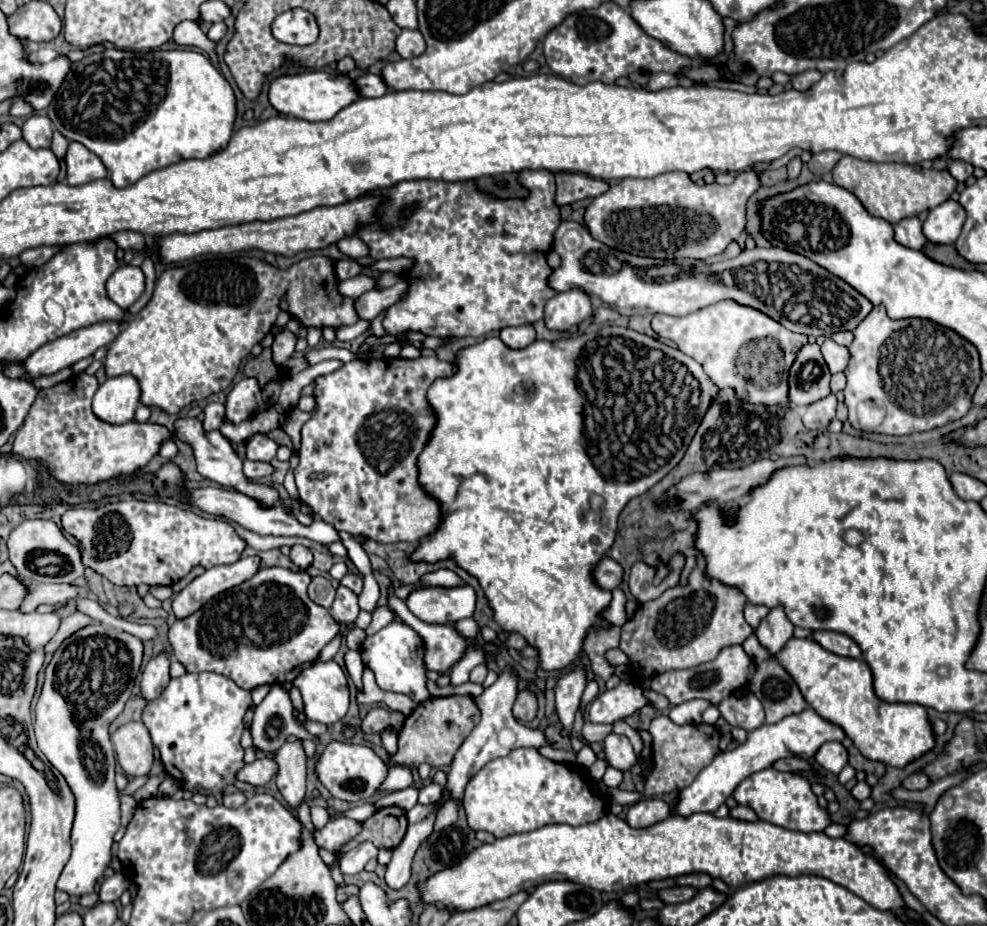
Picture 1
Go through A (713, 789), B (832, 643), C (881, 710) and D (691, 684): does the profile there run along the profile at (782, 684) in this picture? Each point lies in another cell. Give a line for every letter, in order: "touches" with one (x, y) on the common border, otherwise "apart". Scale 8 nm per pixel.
A: touches (784, 717)
B: apart
C: touches (792, 679)
D: touches (752, 676)

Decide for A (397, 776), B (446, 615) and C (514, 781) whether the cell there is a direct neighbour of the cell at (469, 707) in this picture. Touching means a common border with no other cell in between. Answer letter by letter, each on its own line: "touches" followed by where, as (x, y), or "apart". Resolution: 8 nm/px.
A: touches (400, 765)
B: apart
C: apart

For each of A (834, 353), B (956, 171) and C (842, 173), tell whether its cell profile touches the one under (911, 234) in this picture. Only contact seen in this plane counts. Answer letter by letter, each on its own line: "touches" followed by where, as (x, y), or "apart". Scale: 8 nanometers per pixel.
A: apart
B: apart
C: touches (904, 218)

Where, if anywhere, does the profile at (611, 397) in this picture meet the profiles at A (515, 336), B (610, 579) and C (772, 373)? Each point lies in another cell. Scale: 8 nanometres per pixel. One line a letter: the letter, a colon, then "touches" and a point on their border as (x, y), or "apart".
A: touches (515, 348)
B: touches (594, 579)
C: touches (694, 359)

